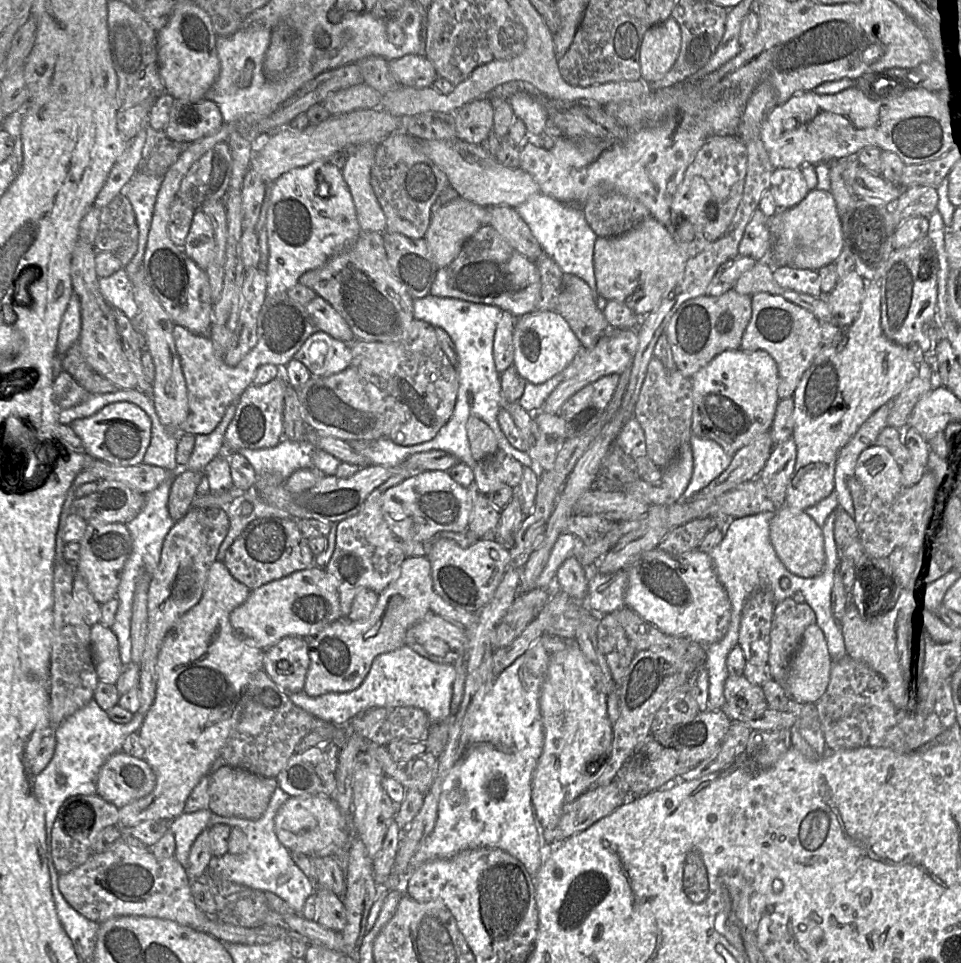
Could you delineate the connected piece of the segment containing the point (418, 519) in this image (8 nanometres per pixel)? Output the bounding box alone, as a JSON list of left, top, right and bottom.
[381,471,474,542]

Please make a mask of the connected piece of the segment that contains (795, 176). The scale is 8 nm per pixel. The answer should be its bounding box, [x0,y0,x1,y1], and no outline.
[770,168,811,209]

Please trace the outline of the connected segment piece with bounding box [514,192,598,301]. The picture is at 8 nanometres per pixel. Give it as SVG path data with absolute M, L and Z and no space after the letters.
M539 192L530 196L514 209L538 240L544 253L558 264L563 273L570 273L583 279L589 285L595 301L598 293L596 291L593 250L598 236L587 223L581 205L563 203Z

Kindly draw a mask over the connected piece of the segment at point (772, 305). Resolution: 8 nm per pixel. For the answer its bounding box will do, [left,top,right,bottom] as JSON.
[741,292,823,399]

